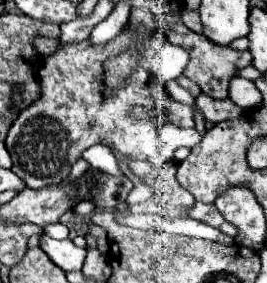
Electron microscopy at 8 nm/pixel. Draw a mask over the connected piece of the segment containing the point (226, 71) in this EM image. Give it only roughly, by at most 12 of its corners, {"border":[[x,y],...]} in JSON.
{"border":[[183,26],[167,38],[191,60],[185,76],[211,98],[227,98],[229,78],[251,64],[249,50],[219,46]]}

